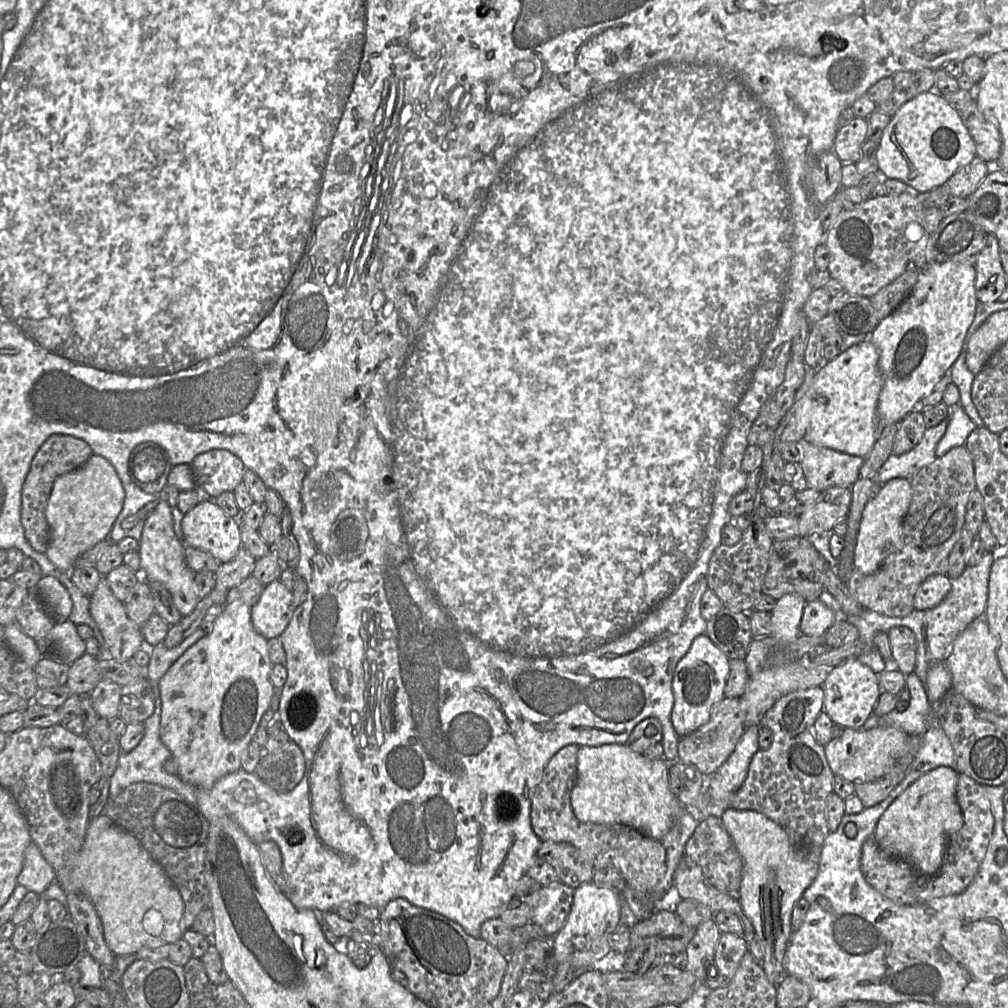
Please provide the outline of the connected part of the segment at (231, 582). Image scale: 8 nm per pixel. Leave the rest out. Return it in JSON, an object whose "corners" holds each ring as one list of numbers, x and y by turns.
{"corners":[[243,547,229,562,222,564,216,571,216,584,209,597,215,604,226,601,228,592,249,578,254,570,256,559]]}

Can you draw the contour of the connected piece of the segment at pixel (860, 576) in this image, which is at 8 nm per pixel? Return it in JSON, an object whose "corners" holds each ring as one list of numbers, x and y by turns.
{"corners":[[965,446,950,449,945,455,922,467,910,478,912,499,903,519,902,548,890,555,873,574,866,575,855,569,850,571,848,588,863,607,889,617,905,617,914,610,914,595,922,582,933,574,946,574,949,554,959,538,965,521,966,505,976,489,972,457]]}

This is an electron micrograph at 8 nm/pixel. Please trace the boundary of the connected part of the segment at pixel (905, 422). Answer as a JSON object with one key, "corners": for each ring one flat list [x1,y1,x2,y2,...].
{"corners":[[920,409,909,413,899,424,892,453,901,455,912,450,923,438,927,426]]}

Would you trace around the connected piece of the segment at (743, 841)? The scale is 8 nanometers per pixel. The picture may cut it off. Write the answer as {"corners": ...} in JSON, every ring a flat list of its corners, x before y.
{"corners":[[728,808,720,819,743,859,738,901,762,947,767,979,778,986,785,976,783,959,792,935,792,911,817,875,819,851,795,842,787,829,758,811]]}

